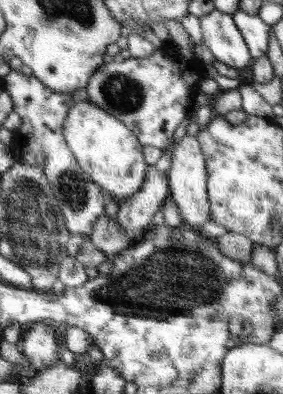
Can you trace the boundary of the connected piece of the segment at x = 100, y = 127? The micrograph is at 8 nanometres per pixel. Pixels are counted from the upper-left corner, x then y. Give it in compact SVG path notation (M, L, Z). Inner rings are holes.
M91 100L74 102L63 124L63 135L76 162L101 189L120 205L143 185L148 163L133 132Z

